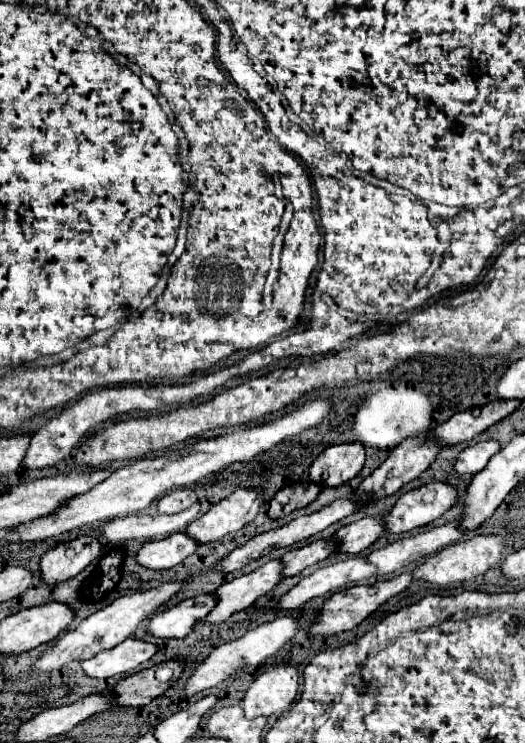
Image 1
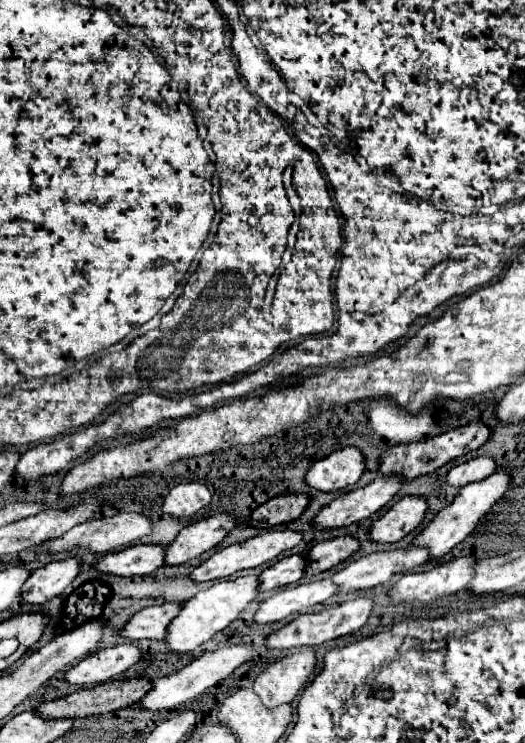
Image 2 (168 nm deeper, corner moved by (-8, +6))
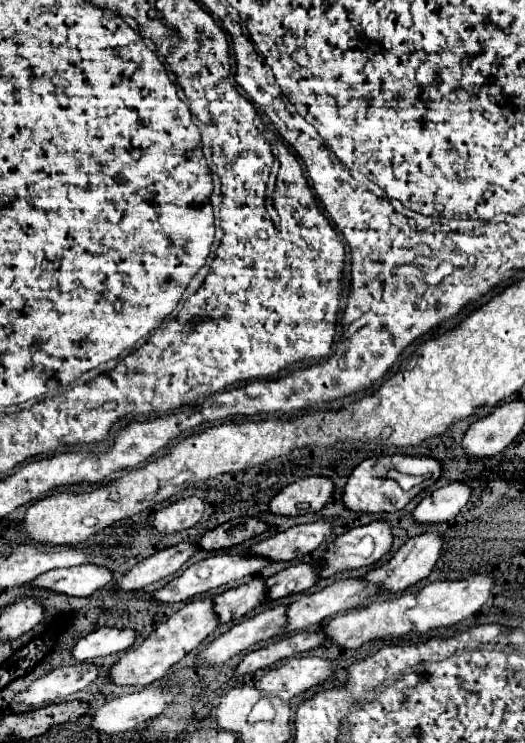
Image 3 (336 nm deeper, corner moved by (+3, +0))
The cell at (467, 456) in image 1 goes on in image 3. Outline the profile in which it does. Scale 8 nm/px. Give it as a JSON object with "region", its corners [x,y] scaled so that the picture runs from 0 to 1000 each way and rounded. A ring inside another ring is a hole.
{"region":[[[861,647],[861,650],[853,650],[853,655],[838,655],[838,658],[823,661],[792,680],[792,685],[785,688],[789,701],[796,701],[796,704],[853,704],[876,690],[876,685],[891,677],[891,672],[895,672],[895,655],[884,647]]]}

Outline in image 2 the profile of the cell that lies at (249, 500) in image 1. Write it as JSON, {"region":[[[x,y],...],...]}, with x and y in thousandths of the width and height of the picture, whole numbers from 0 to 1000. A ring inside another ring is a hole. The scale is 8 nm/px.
{"region":[[[421,690],[356,707],[330,731],[314,736],[314,760],[349,760],[383,744],[413,736],[448,709],[451,696]]]}

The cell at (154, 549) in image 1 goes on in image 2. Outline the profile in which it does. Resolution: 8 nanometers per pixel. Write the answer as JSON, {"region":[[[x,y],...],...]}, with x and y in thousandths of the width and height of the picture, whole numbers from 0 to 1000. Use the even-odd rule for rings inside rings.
{"region":[[[253,734],[181,752],[181,766],[219,777],[272,777],[310,763],[310,744],[307,734]]]}

